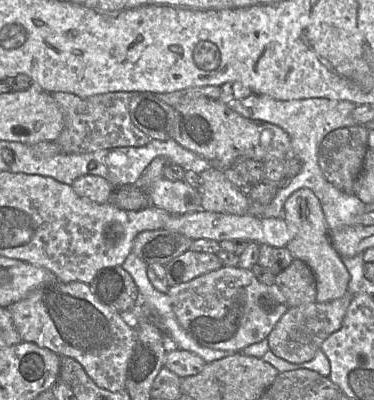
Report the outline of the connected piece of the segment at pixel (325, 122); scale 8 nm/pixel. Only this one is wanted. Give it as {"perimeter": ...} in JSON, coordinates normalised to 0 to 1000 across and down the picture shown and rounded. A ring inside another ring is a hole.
{"perimeter":[[[676,230],[663,243],[620,250],[607,263],[658,295],[727,308],[757,320],[778,345],[781,388],[797,393],[807,405],[802,433],[781,448],[775,463],[743,475],[730,503],[709,518],[698,543],[757,545],[765,500],[805,470],[832,473],[861,505],[861,475],[874,450],[850,408],[856,358],[890,325],[955,313],[941,295],[941,278],[952,263],[933,253],[877,245],[743,250],[711,235]]]}

